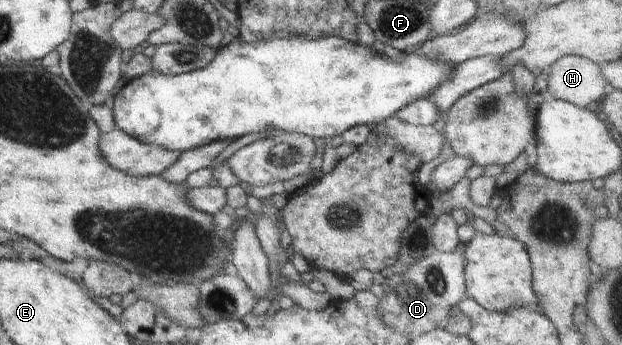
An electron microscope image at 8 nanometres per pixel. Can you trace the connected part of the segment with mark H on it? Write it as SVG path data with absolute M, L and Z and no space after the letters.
M574 54L560 56L548 71L547 96L554 100L572 102L581 108L593 107L602 99L606 83L601 65Z

